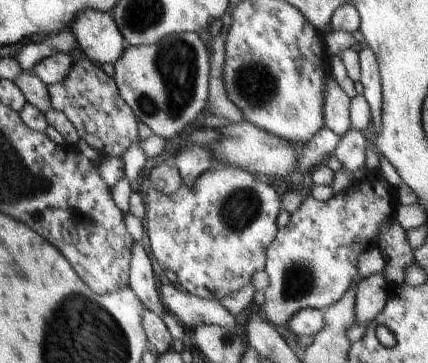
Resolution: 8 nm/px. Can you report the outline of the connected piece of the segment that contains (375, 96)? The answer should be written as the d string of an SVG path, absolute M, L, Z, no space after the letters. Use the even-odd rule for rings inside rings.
M369 48L358 52L360 64L360 82L364 88L365 100L371 107L373 115L374 134L378 133L381 126L382 80L375 53Z

